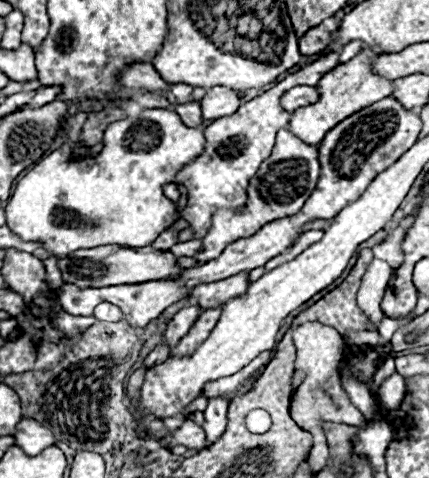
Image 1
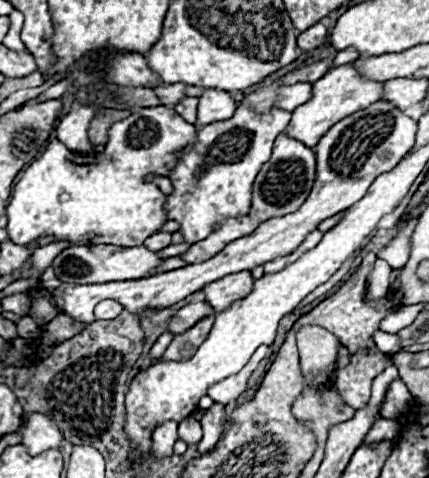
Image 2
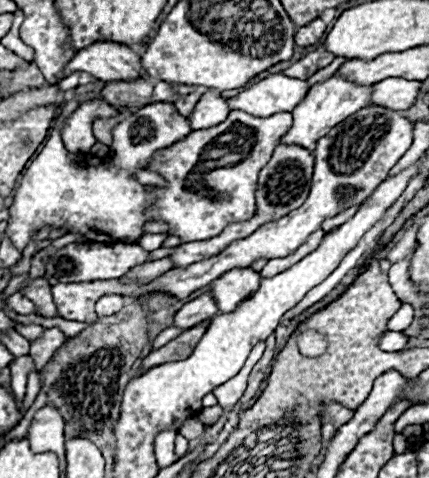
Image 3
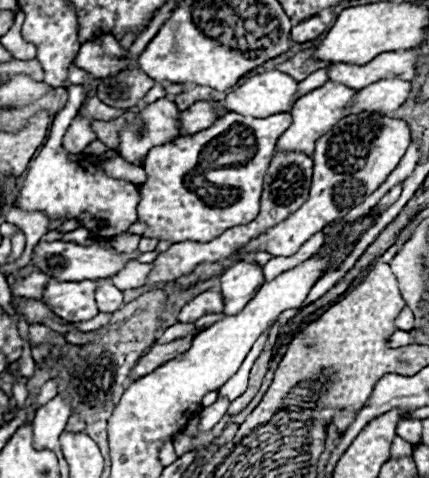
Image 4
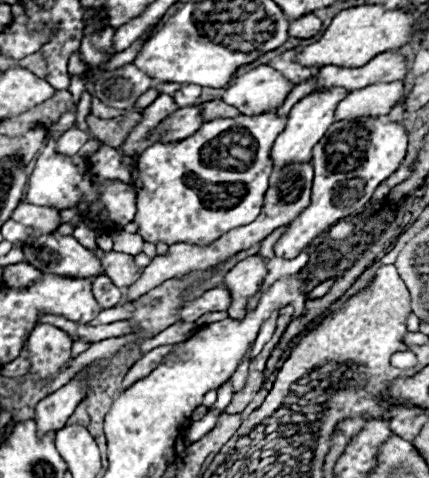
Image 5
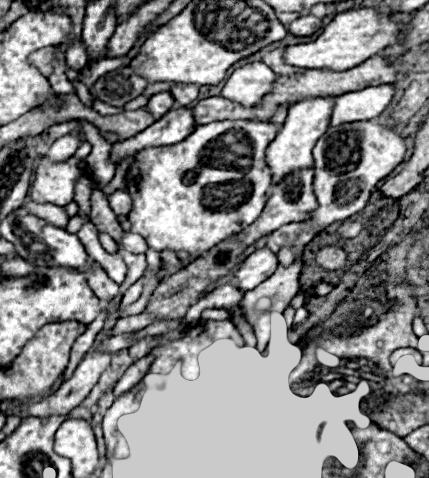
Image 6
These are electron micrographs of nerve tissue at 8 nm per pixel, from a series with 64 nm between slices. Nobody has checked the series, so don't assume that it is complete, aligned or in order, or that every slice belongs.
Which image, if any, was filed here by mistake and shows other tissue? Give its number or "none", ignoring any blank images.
none

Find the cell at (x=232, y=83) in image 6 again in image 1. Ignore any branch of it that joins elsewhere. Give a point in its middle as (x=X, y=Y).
(x=298, y=97)

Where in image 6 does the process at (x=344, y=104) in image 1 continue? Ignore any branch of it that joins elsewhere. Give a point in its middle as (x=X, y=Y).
(x=292, y=151)

